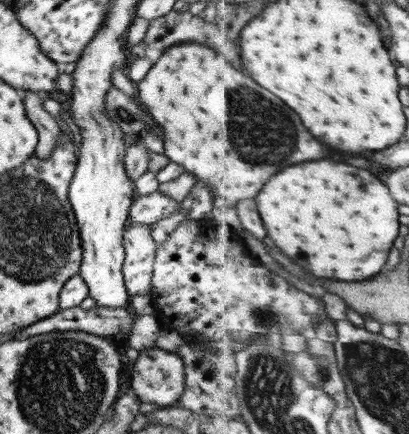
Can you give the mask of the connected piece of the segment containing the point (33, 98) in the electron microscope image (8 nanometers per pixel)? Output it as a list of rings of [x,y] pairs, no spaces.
[[[25,92],[25,114],[31,120],[31,124],[35,126],[39,136],[34,155],[40,159],[47,158],[51,154],[56,138],[64,130],[60,121],[42,107],[44,97],[46,96],[41,93]]]

